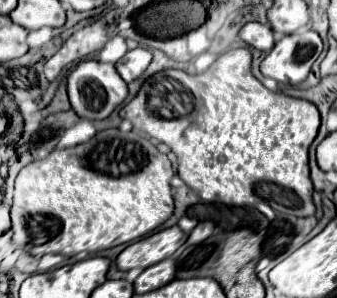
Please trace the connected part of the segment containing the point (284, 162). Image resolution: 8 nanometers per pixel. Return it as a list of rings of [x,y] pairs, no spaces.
[[[231,49],[223,53],[205,73],[189,75],[179,69],[167,69],[149,77],[139,93],[119,111],[135,129],[167,143],[179,161],[179,177],[209,203],[231,207],[251,207],[259,201],[275,205],[275,211],[295,217],[315,215],[313,183],[309,179],[309,147],[317,137],[321,117],[311,101],[287,97],[269,91],[251,73],[251,51]]]

